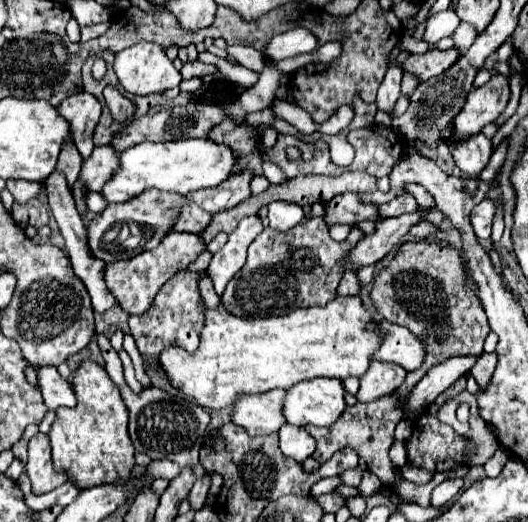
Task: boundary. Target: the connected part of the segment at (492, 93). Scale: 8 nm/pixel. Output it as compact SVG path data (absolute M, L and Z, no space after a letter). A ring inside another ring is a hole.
M505 75L491 77L489 83L469 93L461 113L453 121L453 143L461 143L467 137L481 133L487 123L493 123L509 101L509 83Z

